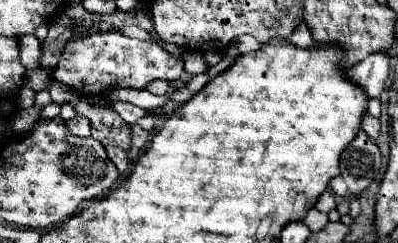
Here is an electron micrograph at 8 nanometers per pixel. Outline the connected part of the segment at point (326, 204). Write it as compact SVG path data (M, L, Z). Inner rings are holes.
M327 190L327 192L321 196L321 200L317 200L315 208L317 208L319 212L331 212L331 210L335 210L335 208L337 208L337 202L335 202L333 192Z

